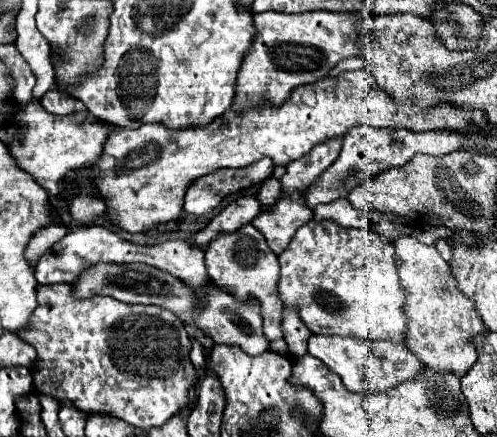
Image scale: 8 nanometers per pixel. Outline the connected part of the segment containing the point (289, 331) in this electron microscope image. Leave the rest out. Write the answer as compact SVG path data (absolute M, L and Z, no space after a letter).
M283 306L281 312L281 328L283 328L283 340L287 342L293 356L303 356L307 352L307 340L313 332L303 324L295 308Z

